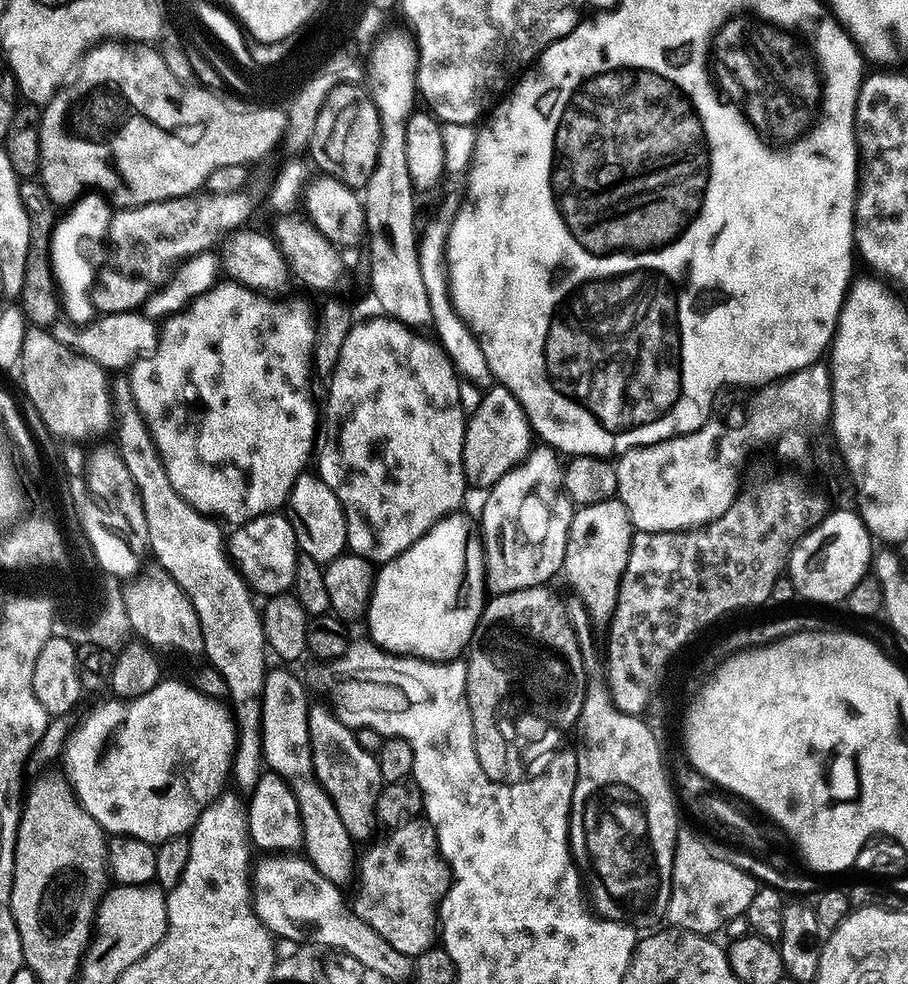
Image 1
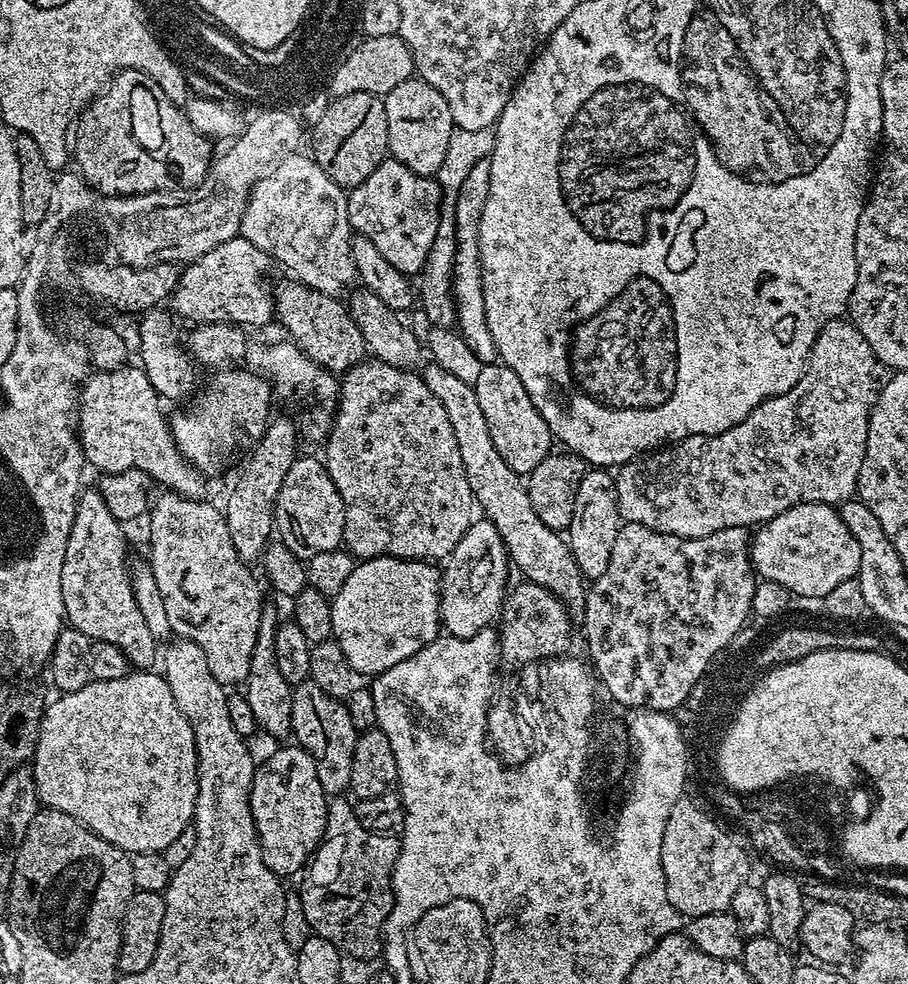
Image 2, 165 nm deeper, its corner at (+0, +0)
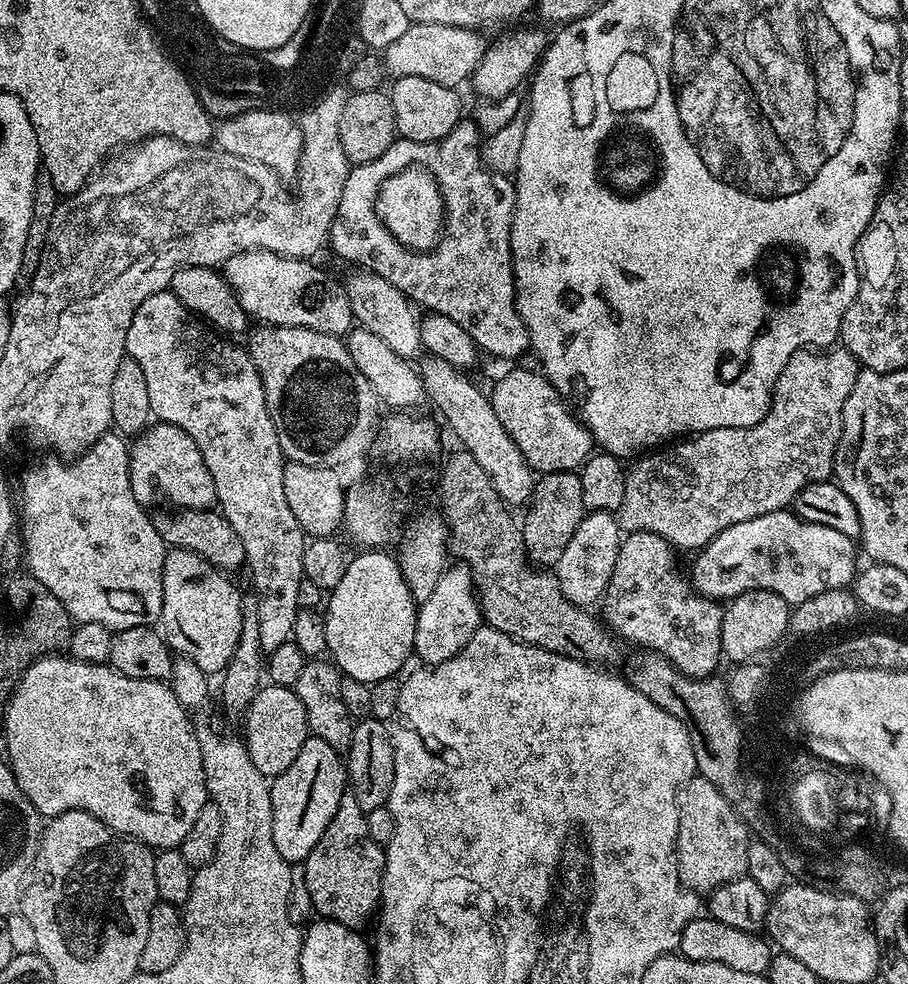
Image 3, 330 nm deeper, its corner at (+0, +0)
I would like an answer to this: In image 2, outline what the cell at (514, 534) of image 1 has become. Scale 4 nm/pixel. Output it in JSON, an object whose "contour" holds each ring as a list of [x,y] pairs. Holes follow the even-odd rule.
{"contour":[[[476,518],[466,534],[462,534],[458,546],[454,546],[451,556],[447,557],[447,564],[448,569],[445,567],[442,572],[440,622],[447,635],[470,638],[478,634],[481,628],[489,627],[493,623],[491,620],[495,621],[501,615],[506,589],[509,587],[508,548],[491,520]]]}

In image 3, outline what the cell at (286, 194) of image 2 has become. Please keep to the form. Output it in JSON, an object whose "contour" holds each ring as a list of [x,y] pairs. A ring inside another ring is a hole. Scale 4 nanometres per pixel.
{"contour":[[[363,270],[353,273],[353,276],[346,280],[346,289],[355,323],[370,330],[370,334],[378,334],[378,338],[382,338],[382,342],[386,342],[386,346],[390,346],[394,354],[405,358],[416,355],[419,357],[422,352],[421,319],[416,316],[417,309],[412,301],[402,294],[402,290],[398,290],[378,274]]]}

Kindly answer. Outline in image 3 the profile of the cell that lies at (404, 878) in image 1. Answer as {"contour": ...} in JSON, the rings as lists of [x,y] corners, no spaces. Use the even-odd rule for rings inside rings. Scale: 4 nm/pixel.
{"contour":[[[350,790],[342,794],[342,802],[338,802],[338,810],[334,810],[334,818],[330,818],[330,826],[326,826],[326,834],[318,838],[318,846],[310,850],[310,854],[304,859],[302,869],[305,876],[305,884],[310,892],[310,902],[313,913],[317,917],[333,920],[347,928],[363,929],[363,924],[368,919],[377,915],[380,907],[380,887],[384,877],[384,853],[385,849],[370,838],[366,830],[366,813],[358,806],[354,794]]]}

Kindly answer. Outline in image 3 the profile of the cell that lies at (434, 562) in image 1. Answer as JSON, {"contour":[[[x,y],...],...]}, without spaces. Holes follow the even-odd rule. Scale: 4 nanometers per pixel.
{"contour":[[[364,550],[359,554],[361,556],[353,555],[349,559],[342,582],[331,589],[329,596],[332,597],[329,600],[327,597],[324,621],[328,652],[336,667],[344,676],[370,686],[374,682],[382,682],[382,678],[396,676],[399,668],[407,662],[408,655],[413,655],[418,605],[410,594],[410,586],[406,586],[406,578],[395,555],[387,556],[389,553],[384,550]]]}

